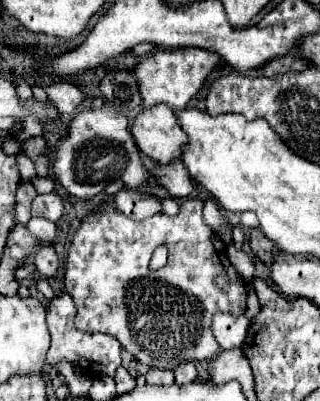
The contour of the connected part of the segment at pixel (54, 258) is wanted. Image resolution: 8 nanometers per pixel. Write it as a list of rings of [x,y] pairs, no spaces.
[[[40,244],[36,248],[36,256],[34,256],[34,266],[40,272],[42,278],[50,278],[56,274],[58,270],[58,254],[54,244]]]

